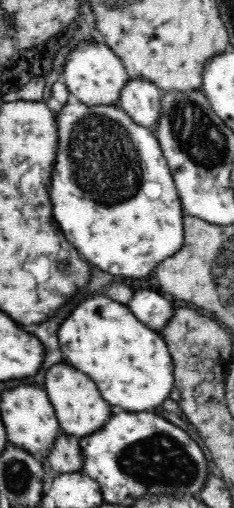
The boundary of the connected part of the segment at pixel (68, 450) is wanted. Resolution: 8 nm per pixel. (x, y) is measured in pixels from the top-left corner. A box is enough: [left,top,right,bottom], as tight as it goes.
[47,435,83,473]

